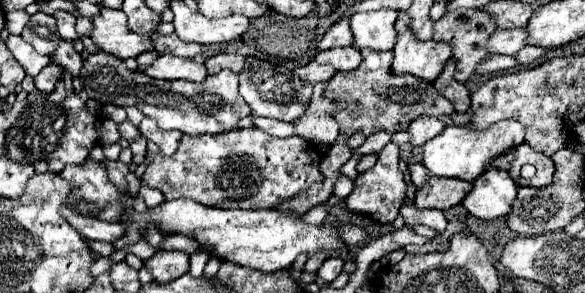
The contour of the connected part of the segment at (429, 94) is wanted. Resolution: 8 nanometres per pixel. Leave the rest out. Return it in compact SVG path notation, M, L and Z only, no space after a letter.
M362 50L362 54L364 58L358 70L336 72L324 88L324 98L332 102L332 112L334 120L340 126L340 134L354 136L356 132L362 132L364 136L370 136L380 130L394 134L406 130L418 116L440 116L454 112L450 100L438 94L430 82L424 82L410 74L396 76L390 68L392 52Z

